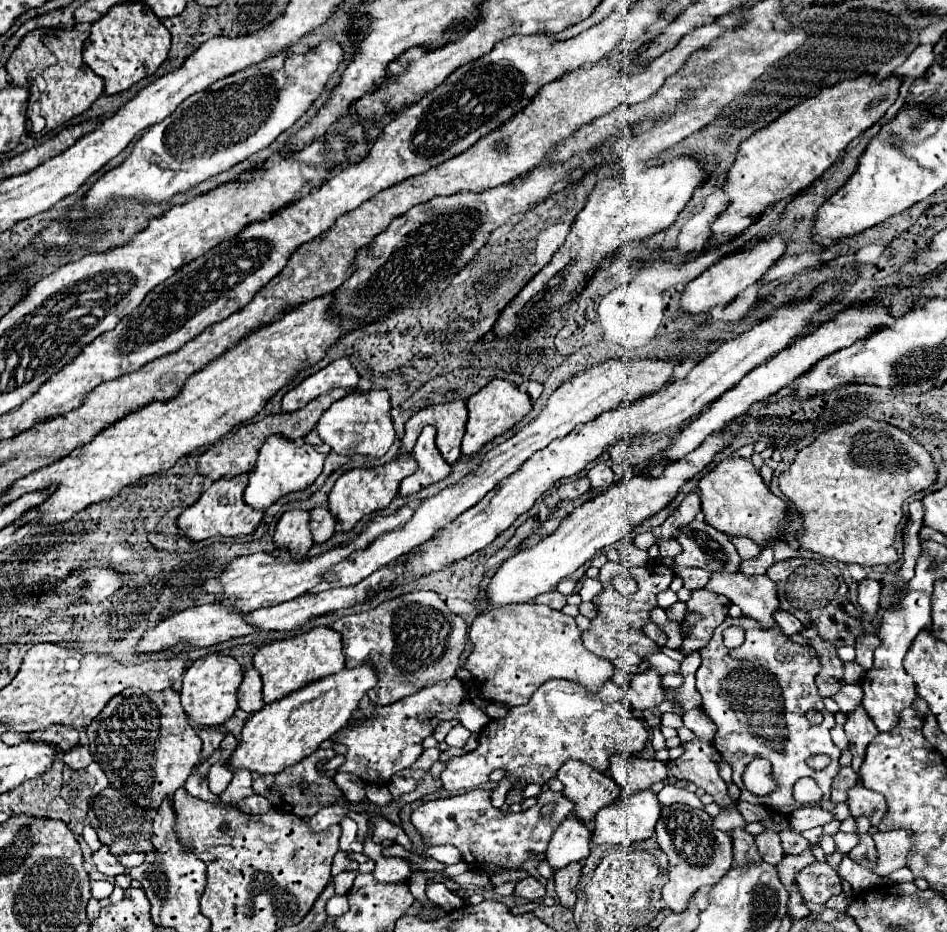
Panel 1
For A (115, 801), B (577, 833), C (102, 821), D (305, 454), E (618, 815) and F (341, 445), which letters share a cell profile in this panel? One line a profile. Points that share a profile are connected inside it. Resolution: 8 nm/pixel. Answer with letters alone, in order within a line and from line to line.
A C
B
D
E
F

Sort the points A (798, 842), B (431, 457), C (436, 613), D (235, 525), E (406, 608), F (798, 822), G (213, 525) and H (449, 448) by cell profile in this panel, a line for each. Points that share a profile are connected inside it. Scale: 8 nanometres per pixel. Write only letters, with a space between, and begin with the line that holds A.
A
B
C E
D G
F
H

